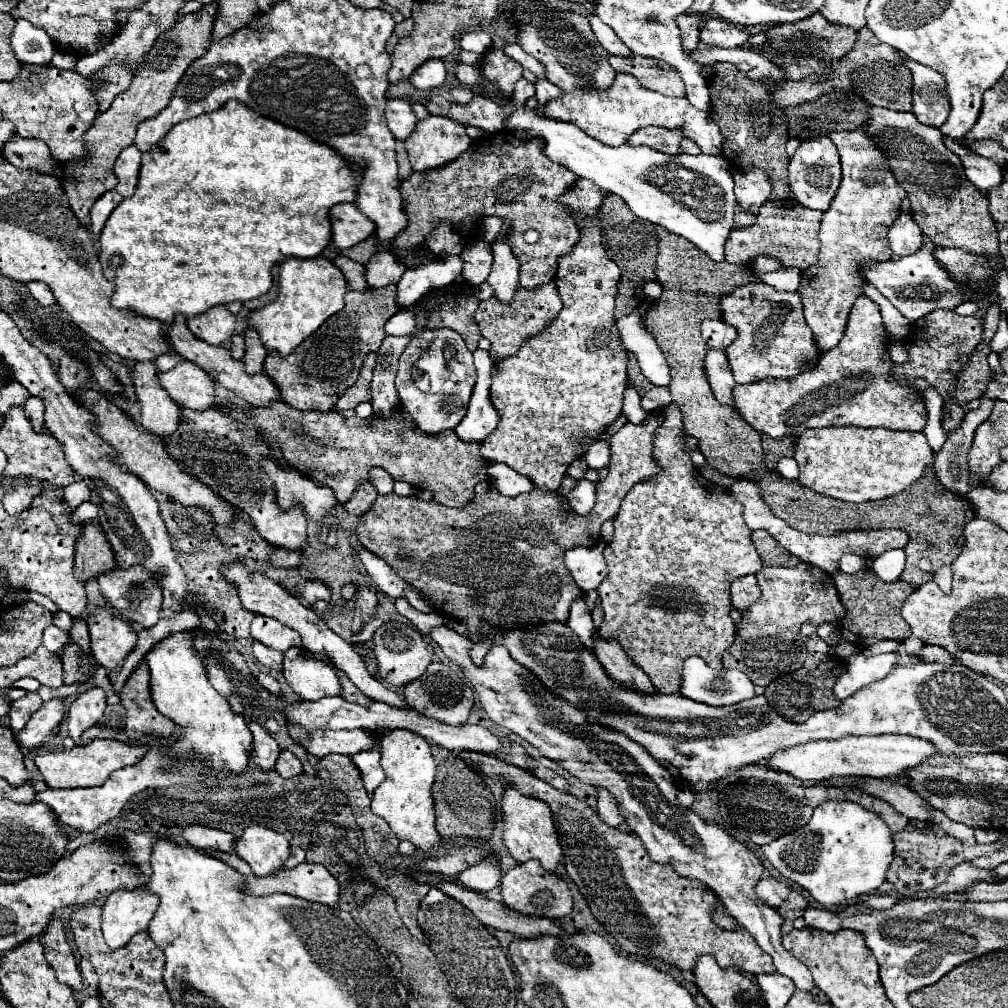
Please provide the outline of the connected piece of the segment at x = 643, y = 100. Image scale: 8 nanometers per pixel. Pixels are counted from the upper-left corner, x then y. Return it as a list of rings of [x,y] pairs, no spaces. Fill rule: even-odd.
[[[616,74],[612,88],[606,92],[586,92],[586,90],[562,92],[560,98],[552,100],[546,106],[546,116],[558,118],[562,122],[574,122],[574,126],[578,126],[586,134],[598,138],[598,142],[612,147],[624,144],[634,130],[650,124],[662,128],[682,126],[684,136],[692,139],[704,154],[718,156],[722,152],[722,142],[724,142],[720,128],[710,118],[710,114],[708,112],[704,114],[696,106],[690,106],[686,96],[668,98],[658,92],[650,92],[644,86],[640,86],[630,74]]]

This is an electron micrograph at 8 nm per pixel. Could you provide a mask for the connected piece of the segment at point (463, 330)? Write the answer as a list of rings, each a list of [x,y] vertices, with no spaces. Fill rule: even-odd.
[[[450,284],[444,288],[444,292],[446,292],[446,302],[428,316],[430,324],[426,326],[456,330],[466,340],[466,346],[474,352],[478,348],[478,340],[482,338],[478,324],[474,320],[478,298],[468,296],[466,284]]]

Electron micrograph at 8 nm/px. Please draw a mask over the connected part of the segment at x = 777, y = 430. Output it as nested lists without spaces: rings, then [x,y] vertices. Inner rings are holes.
[[[860,296],[848,316],[840,344],[818,360],[818,366],[786,382],[754,382],[734,386],[734,410],[758,432],[772,438],[796,438],[806,428],[858,426],[888,430],[924,430],[926,406],[900,382],[888,378],[890,360],[882,360],[890,340],[884,332],[878,304]]]

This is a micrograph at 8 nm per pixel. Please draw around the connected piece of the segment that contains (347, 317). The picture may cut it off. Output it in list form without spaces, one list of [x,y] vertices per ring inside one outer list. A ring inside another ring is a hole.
[[[374,290],[374,300],[364,300],[358,298],[358,292],[350,292],[344,310],[322,324],[288,358],[268,354],[264,360],[264,372],[280,390],[282,402],[298,410],[328,412],[334,408],[344,390],[356,382],[366,354],[378,352],[386,336],[386,320],[400,310],[394,302],[394,292],[396,290]]]

